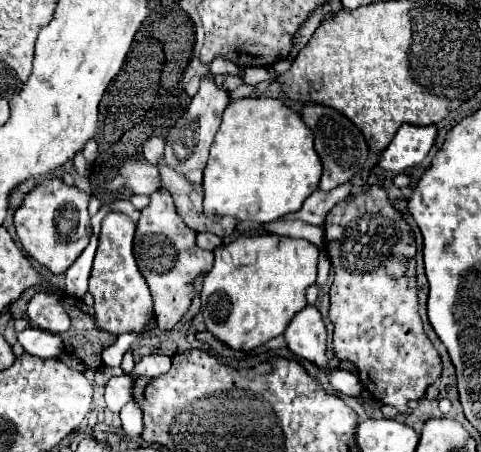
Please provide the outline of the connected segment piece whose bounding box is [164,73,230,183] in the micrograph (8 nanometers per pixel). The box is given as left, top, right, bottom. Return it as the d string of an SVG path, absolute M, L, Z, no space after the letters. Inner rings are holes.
M206 73L200 79L198 93L192 97L192 103L188 105L186 113L182 115L180 125L176 125L176 127L170 129L170 137L166 141L164 159L166 159L166 163L174 171L186 175L194 183L202 181L202 171L204 171L206 161L208 161L208 149L210 149L212 139L214 139L214 135L216 135L218 127L220 127L222 113L224 113L224 109L228 105L230 105L230 93L228 93L228 89L224 85L216 85L214 75Z

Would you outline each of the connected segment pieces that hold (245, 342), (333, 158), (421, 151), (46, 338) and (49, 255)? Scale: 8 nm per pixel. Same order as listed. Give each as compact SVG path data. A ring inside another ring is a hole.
M260 233L260 235L242 235L238 237L236 241L232 241L230 245L222 245L214 251L214 267L212 271L204 277L204 287L202 287L202 293L200 293L200 299L202 299L202 315L204 315L204 325L206 325L206 331L210 331L218 341L222 341L224 345L228 345L230 349L236 349L236 351L252 351L256 349L258 345L264 345L266 341L282 335L288 327L288 323L292 321L292 317L296 313L300 313L304 307L306 307L306 289L316 281L316 265L318 265L318 255L320 255L320 249L316 245L312 245L310 241L306 239L290 239L290 237L280 237L280 235L274 235L274 233Z
M306 103L302 109L302 119L314 131L314 137L316 137L314 147L324 165L320 189L330 191L330 189L336 189L338 185L350 181L352 175L364 165L364 161L368 157L368 145L366 145L362 133L356 129L356 125L340 111L320 105L320 103Z
M404 123L396 131L390 147L386 147L386 151L382 151L378 165L384 171L392 171L392 173L400 173L408 167L414 167L414 165L422 163L422 159L430 153L436 139L438 139L436 125L414 127L414 125Z
M26 327L24 331L20 331L18 343L26 349L26 353L42 359L60 357L62 353L62 339L54 333L48 333L36 327Z
M52 179L34 187L14 215L14 225L24 251L54 275L64 273L90 241L88 201L90 193L84 193L78 187L68 187L60 179ZM62 219L66 219L64 223L68 225L62 225Z

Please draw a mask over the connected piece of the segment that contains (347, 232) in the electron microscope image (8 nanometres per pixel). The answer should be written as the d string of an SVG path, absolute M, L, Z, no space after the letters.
M372 185L368 193L348 195L328 213L324 223L324 251L334 267L334 281L330 287L330 321L334 325L334 351L338 359L352 361L358 367L360 383L376 401L406 413L408 401L420 399L426 387L442 373L440 355L424 335L418 315L416 241L410 225L390 203L386 189Z

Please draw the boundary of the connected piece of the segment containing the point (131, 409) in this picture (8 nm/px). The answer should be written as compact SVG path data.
M130 401L122 407L120 419L122 419L122 427L128 435L140 435L142 433L142 417L140 417L140 409L136 407L134 401Z

